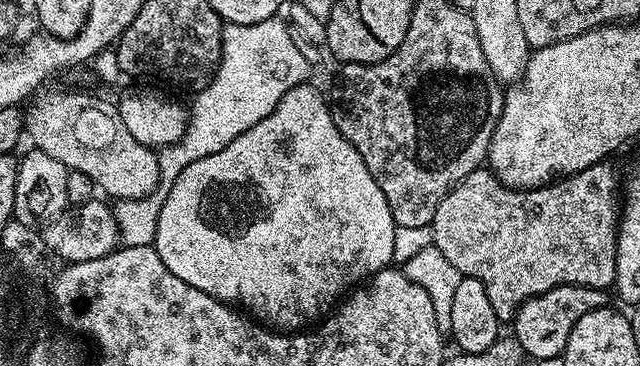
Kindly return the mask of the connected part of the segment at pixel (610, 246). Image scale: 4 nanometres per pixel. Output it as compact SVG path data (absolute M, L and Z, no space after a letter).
M612 161L597 162L570 178L558 178L533 190L505 186L488 168L473 170L458 186L451 188L432 220L433 245L455 264L464 277L479 280L491 299L491 308L503 324L512 323L517 309L527 300L556 286L589 286L608 291L617 281L617 227L623 205L622 179Z

